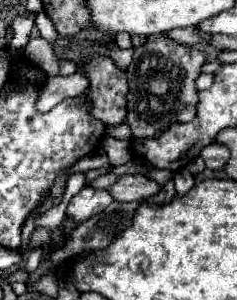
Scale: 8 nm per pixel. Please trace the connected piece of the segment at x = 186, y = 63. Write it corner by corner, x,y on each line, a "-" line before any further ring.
160,34
150,36
142,46
134,48
134,58
128,66
128,116
126,124
132,128
134,138
158,138
174,122
190,122
196,114
198,90
196,78
206,64
206,54
182,46
172,38

